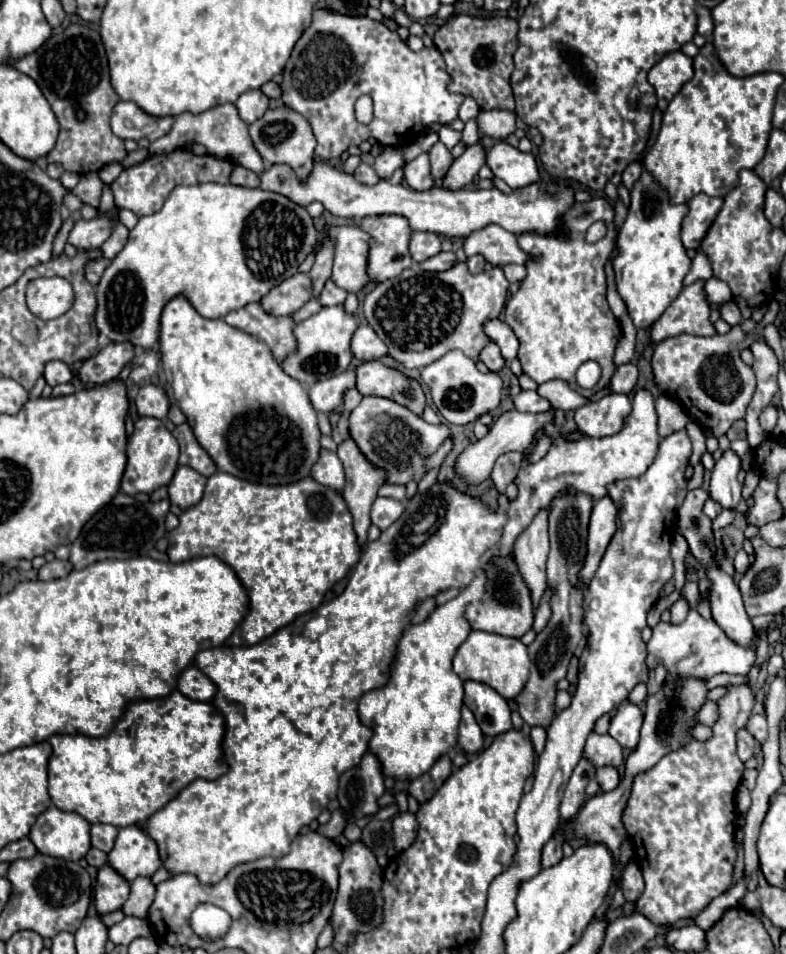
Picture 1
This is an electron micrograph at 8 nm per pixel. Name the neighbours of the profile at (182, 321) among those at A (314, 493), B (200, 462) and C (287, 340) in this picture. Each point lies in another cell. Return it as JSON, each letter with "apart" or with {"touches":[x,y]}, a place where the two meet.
{"A":{"touches":[259,482]},"B":{"touches":[201,446]},"C":{"touches":[254,336]}}

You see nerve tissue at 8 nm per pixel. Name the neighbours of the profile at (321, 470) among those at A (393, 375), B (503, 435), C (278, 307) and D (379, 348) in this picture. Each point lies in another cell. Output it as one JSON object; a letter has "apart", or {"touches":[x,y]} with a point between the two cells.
{"A":"apart","B":"apart","C":"apart","D":"apart"}

